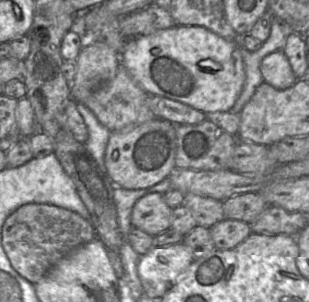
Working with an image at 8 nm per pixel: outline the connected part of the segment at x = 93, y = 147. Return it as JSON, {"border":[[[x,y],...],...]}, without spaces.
{"border":[[[76,102],[76,109],[83,117],[88,130],[88,137],[83,144],[95,158],[100,168],[107,172],[105,167],[105,151],[112,132],[103,126],[93,112],[81,102]]]}

